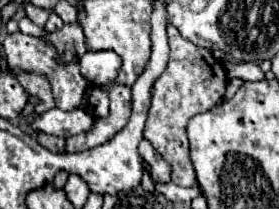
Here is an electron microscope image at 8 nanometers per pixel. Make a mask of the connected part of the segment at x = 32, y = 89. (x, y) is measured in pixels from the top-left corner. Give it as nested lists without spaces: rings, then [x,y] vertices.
[[[19,72],[17,74],[17,78],[19,78],[19,82],[25,86],[25,90],[29,92],[29,94],[33,94],[33,96],[39,96],[41,100],[43,100],[43,104],[37,104],[37,108],[35,108],[35,112],[37,114],[41,114],[41,112],[45,112],[45,110],[49,110],[49,108],[53,108],[55,104],[53,104],[53,96],[51,96],[51,86],[49,86],[49,80],[43,76],[43,74],[33,74],[33,72]]]

